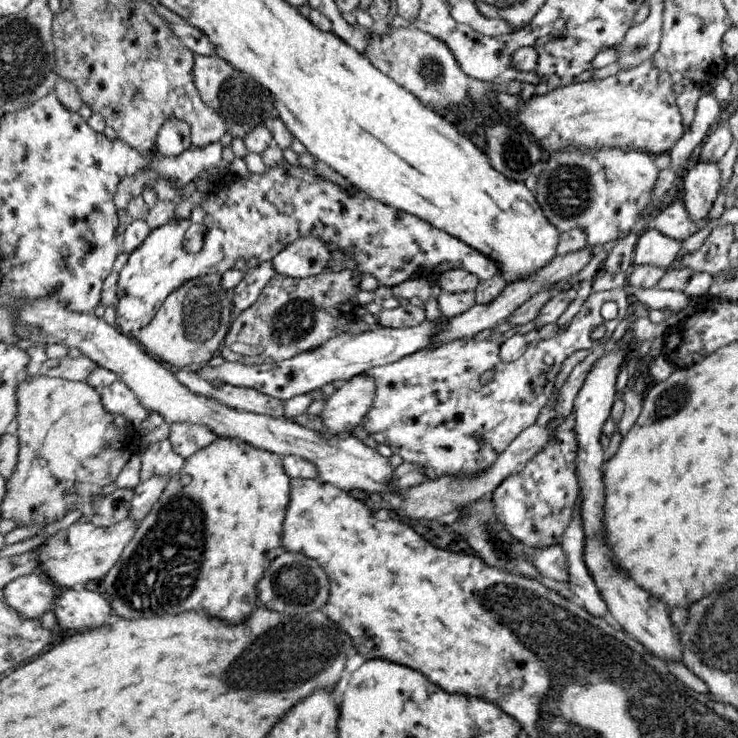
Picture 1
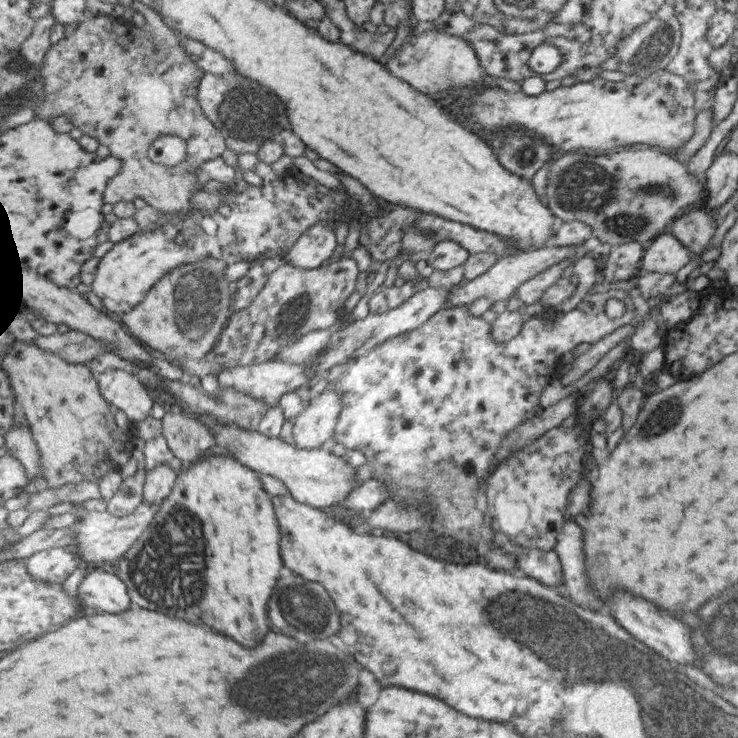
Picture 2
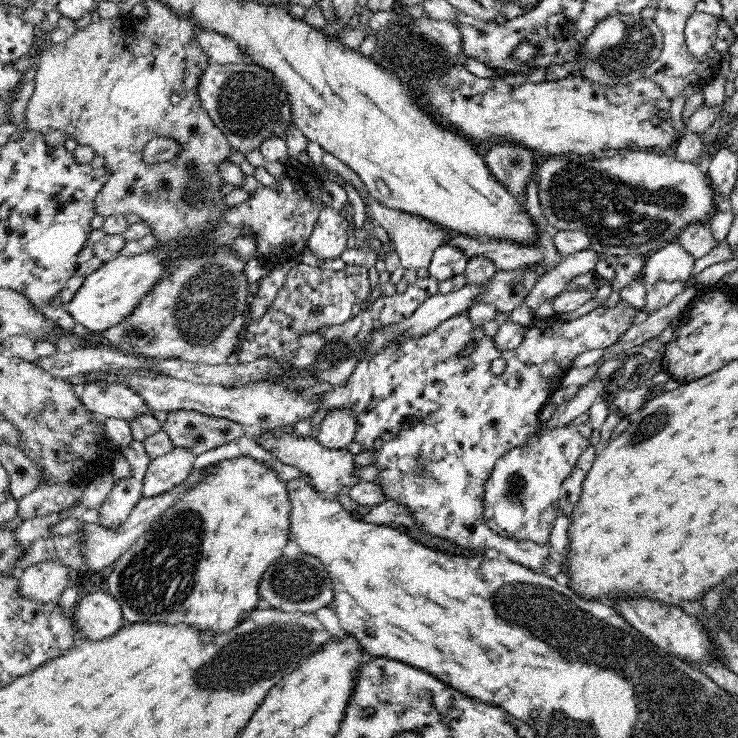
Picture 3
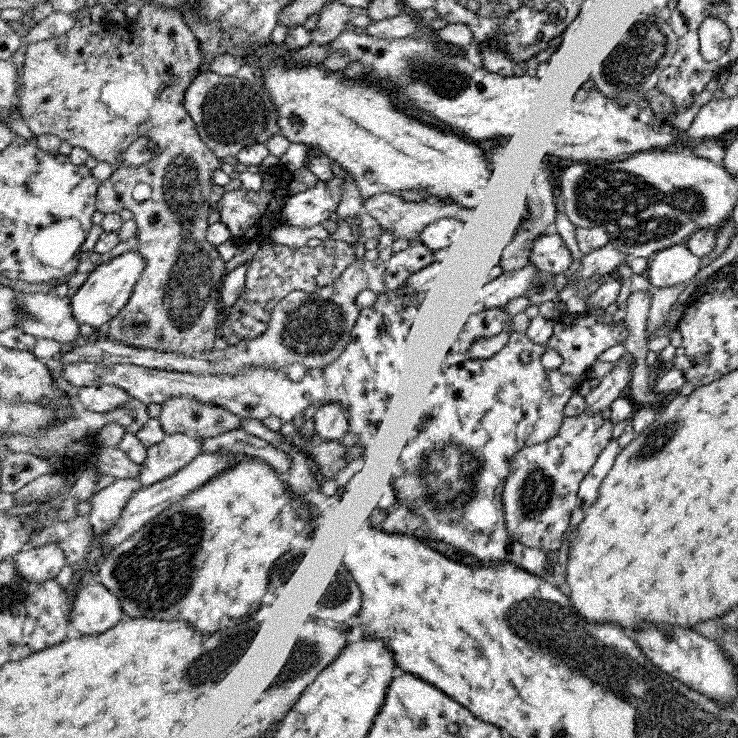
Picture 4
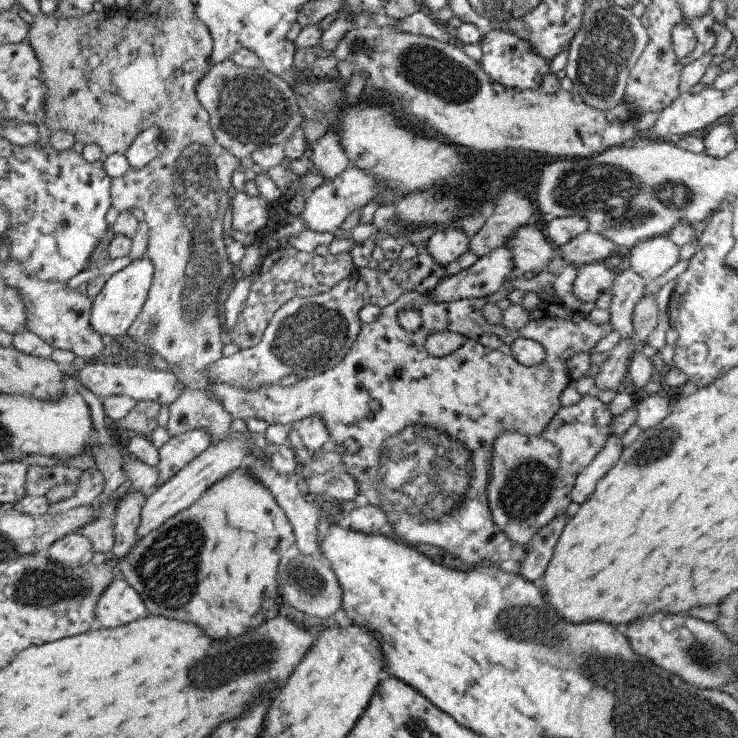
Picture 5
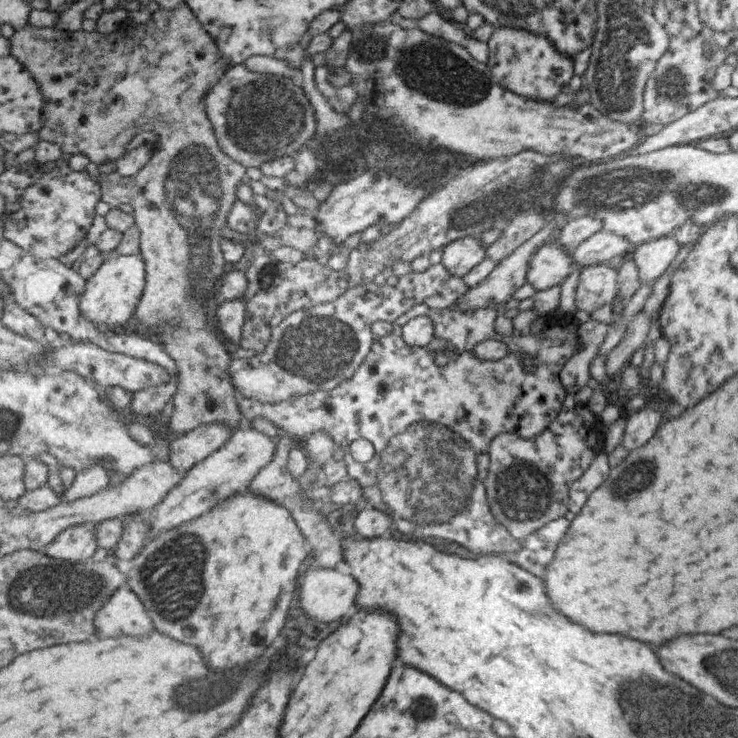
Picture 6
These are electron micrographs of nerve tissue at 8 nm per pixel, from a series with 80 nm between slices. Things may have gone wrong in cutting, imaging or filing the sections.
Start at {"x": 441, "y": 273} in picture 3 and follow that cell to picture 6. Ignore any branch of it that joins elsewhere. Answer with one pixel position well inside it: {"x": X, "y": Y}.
{"x": 462, "y": 257}

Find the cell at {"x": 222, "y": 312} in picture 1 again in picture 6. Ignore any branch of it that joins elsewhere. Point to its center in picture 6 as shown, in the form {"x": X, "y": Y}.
{"x": 104, "y": 92}

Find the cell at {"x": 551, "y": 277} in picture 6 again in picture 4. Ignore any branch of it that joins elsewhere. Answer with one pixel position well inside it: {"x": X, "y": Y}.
{"x": 551, "y": 254}

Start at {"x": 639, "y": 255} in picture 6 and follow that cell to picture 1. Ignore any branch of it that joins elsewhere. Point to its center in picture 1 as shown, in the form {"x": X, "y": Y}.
{"x": 652, "y": 249}

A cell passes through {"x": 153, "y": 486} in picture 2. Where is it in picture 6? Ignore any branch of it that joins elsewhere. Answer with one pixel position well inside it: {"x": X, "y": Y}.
{"x": 188, "y": 451}

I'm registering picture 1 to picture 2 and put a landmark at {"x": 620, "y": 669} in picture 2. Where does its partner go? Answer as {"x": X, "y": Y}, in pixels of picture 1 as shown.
{"x": 614, "y": 668}

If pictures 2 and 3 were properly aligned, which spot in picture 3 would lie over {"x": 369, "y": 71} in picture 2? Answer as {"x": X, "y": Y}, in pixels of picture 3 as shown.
{"x": 353, "y": 53}

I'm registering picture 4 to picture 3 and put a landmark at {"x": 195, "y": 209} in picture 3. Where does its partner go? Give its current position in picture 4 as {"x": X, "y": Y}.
{"x": 177, "y": 203}

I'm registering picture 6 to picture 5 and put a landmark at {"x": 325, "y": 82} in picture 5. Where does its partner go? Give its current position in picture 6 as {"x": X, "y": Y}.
{"x": 338, "y": 85}

